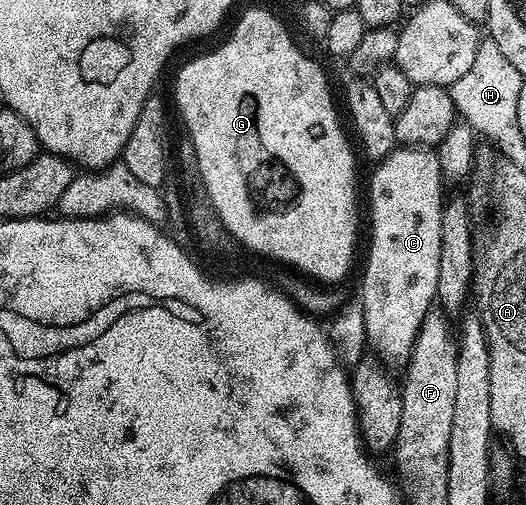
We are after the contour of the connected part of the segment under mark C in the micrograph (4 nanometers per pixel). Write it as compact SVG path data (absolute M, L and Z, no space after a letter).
M401 146L389 153L386 158L376 163L373 175L369 178L369 259L365 262L365 271L361 274L361 291L359 297L363 304L363 320L367 328L367 343L372 353L386 364L398 362L404 364L409 360L409 353L415 344L415 336L419 336L419 328L423 320L434 309L437 302L437 289L439 288L439 220L441 219L441 207L443 205L443 193L441 194L441 169L436 153L432 149L419 146Z

